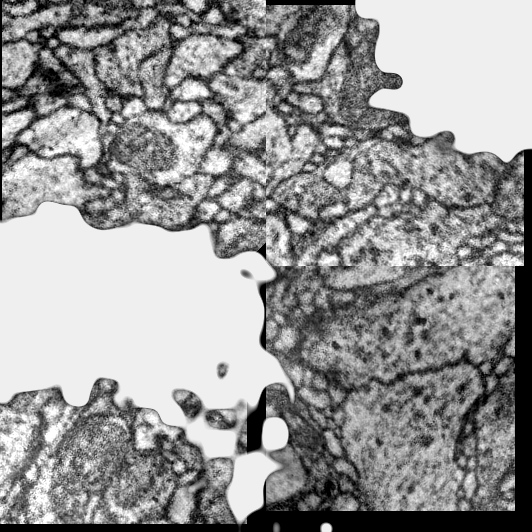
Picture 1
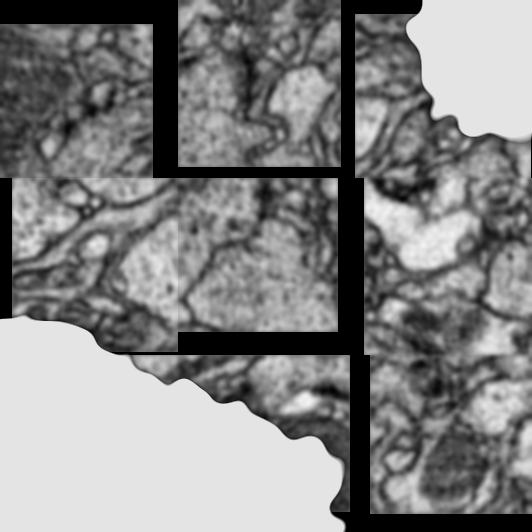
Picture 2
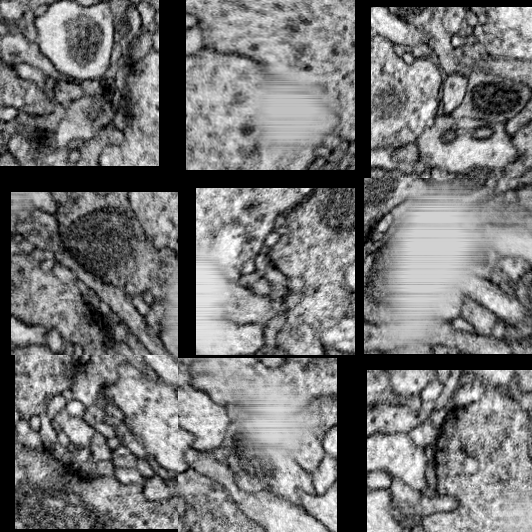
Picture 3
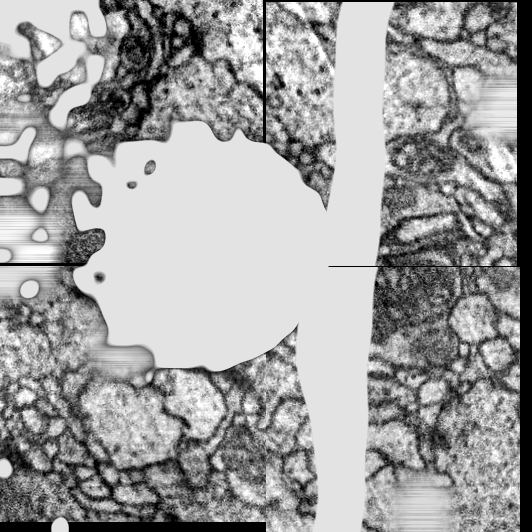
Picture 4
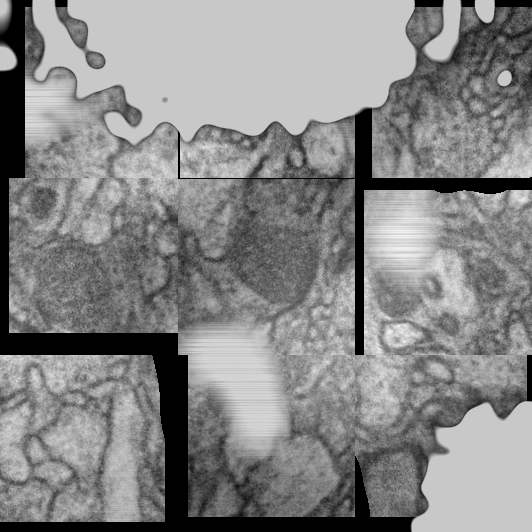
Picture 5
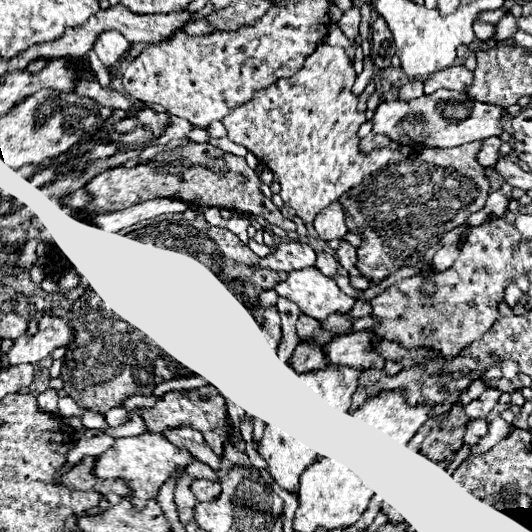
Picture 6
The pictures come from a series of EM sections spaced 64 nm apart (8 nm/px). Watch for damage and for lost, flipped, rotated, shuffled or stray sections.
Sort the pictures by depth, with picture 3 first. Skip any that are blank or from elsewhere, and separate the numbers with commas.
3, 5, 4, 1, 6, 2

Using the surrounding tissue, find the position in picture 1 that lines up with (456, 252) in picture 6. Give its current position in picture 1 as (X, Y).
(410, 140)

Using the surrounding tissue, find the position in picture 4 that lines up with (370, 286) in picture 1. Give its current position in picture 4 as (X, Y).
(277, 6)

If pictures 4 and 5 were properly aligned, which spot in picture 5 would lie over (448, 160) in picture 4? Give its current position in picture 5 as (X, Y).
(474, 336)

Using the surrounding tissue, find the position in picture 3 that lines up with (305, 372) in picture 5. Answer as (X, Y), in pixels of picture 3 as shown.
(248, 479)

